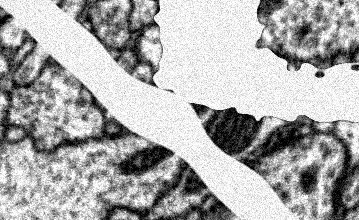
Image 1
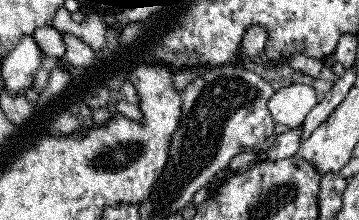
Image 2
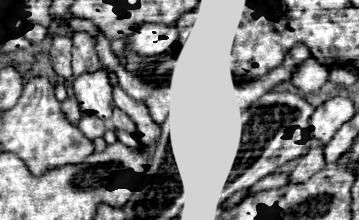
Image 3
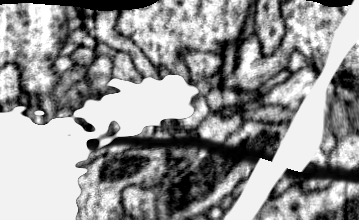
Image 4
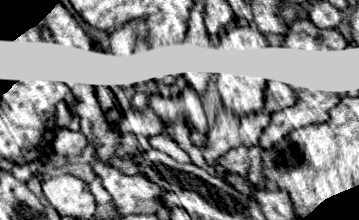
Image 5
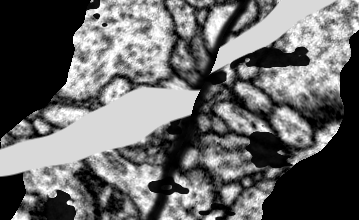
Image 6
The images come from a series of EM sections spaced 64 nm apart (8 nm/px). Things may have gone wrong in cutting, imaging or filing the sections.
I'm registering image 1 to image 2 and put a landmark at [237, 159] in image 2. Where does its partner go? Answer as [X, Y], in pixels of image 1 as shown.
[269, 144]

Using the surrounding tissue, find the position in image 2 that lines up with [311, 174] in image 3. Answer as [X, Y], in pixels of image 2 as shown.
[280, 160]

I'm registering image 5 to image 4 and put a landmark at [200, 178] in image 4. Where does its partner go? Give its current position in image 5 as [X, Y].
[223, 198]

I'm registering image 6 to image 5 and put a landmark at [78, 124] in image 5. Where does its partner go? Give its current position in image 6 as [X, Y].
[115, 185]

